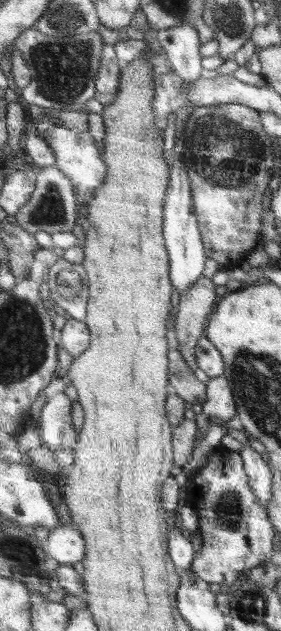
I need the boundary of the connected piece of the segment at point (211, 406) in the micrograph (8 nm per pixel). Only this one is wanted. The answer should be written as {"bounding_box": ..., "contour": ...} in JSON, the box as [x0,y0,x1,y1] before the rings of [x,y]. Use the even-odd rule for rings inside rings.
{"bounding_box":[201,375,236,422],"contour":[[[222,375],[211,378],[207,384],[207,400],[201,406],[204,414],[217,416],[227,422],[236,414],[236,406],[228,384],[228,379]]]}

